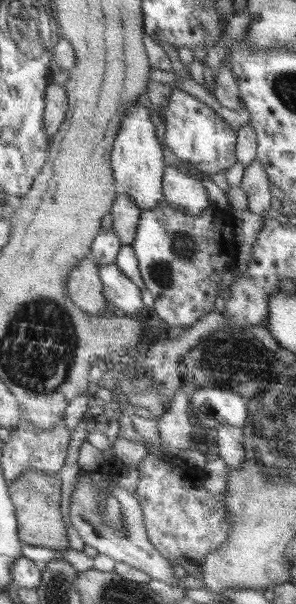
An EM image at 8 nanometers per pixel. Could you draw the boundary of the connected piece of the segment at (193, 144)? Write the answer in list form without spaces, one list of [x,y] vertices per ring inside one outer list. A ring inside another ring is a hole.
[[[171,86],[172,94],[166,108],[166,146],[189,166],[204,169],[208,175],[225,173],[235,162],[237,134],[222,116],[178,86]]]

